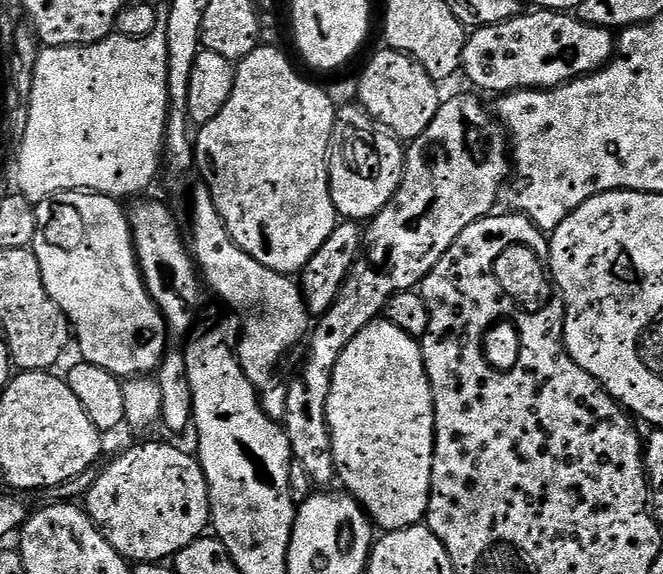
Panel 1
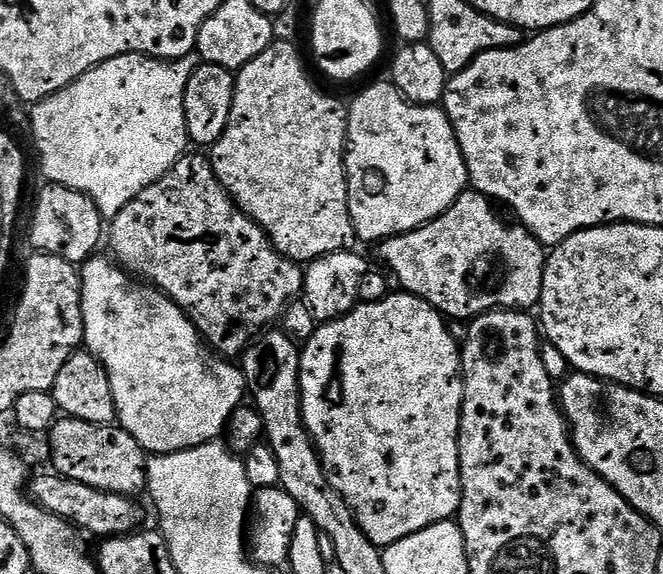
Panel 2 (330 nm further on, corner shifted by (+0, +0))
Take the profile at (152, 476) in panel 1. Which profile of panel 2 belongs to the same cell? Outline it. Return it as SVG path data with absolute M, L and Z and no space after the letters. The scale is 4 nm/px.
M59 474L40 476L31 481L30 496L36 505L45 508L50 514L67 520L81 533L89 532L92 536L107 538L109 536L126 536L137 531L140 524L140 508L131 496L119 496L113 492L103 492L94 486L68 480Z

